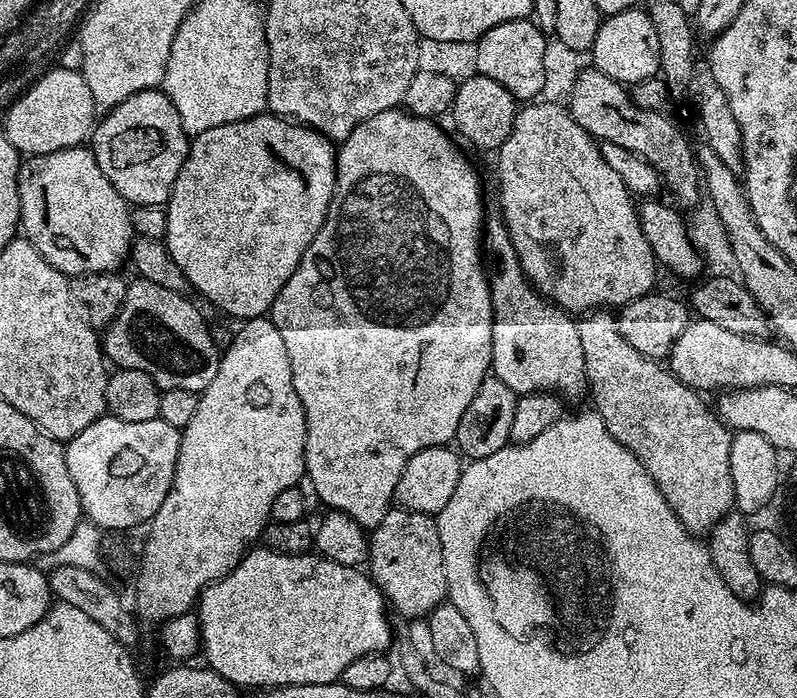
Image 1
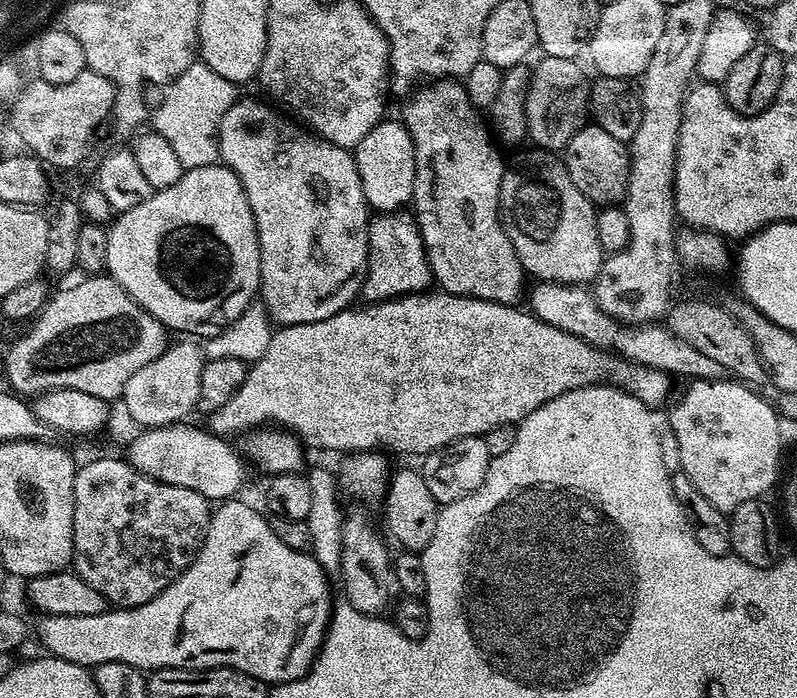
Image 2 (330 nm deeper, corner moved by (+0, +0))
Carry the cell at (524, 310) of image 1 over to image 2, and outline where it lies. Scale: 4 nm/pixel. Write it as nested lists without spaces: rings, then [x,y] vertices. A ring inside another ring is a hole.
[[[456,78],[425,83],[407,97],[406,103],[402,122],[414,142],[416,159],[411,207],[416,225],[420,227],[433,281],[455,296],[473,296],[479,300],[515,305],[519,301],[516,299],[525,295],[526,273],[500,221],[500,187],[506,161],[500,157],[501,149],[490,135],[489,125],[480,121],[481,113],[470,102],[463,83]]]

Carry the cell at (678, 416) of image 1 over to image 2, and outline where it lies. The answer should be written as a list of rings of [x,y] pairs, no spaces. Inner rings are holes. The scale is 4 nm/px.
[[[528,156],[513,168],[512,165],[505,167],[500,187],[500,221],[506,230],[506,238],[510,238],[510,246],[514,246],[514,254],[518,254],[518,262],[522,262],[525,273],[529,277],[536,276],[532,278],[537,281],[581,286],[595,281],[606,259],[602,242],[598,242],[597,211],[597,205],[574,186],[559,159],[539,160],[536,156]]]

